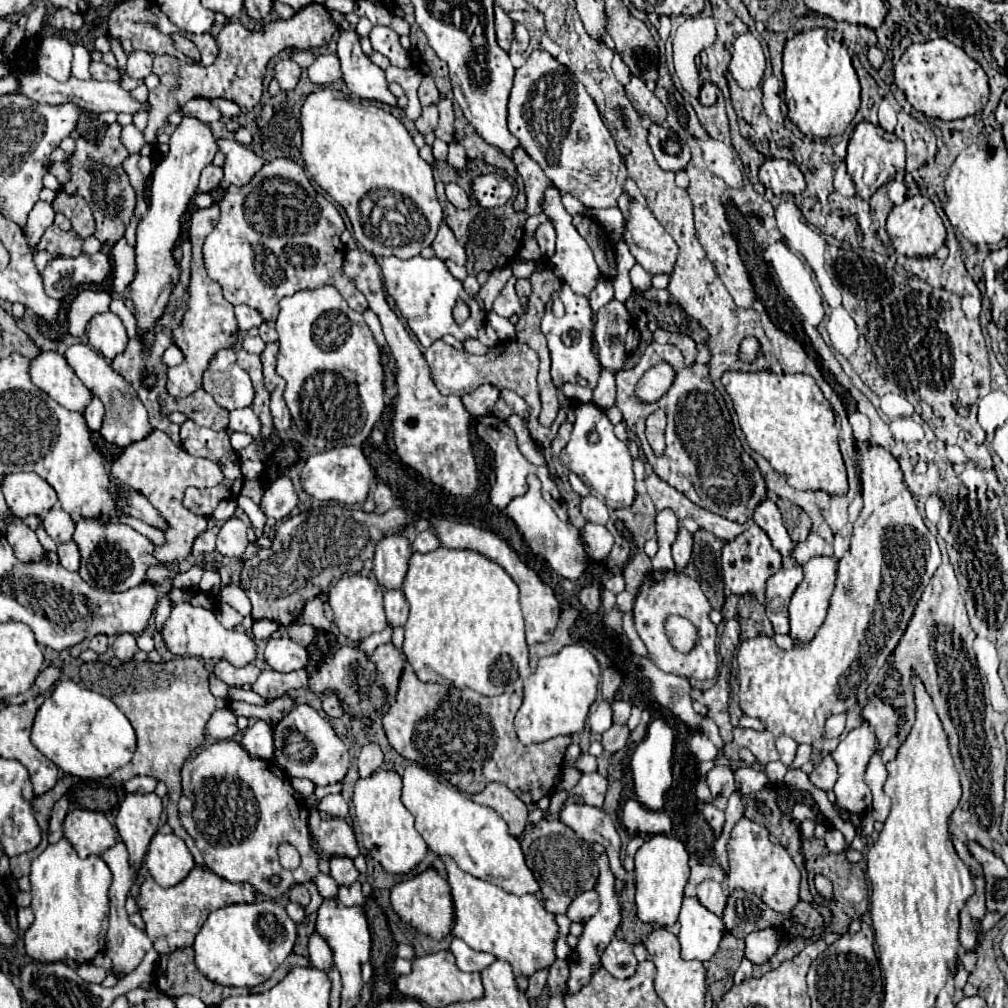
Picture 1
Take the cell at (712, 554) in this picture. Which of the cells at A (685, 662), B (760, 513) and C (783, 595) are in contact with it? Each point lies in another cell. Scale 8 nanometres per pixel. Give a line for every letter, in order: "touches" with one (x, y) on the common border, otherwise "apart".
A: touches (700, 586)
B: apart
C: apart

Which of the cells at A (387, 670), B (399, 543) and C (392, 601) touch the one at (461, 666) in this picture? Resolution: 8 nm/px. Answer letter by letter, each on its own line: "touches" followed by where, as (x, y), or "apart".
A: touches (404, 655)
B: touches (406, 571)
C: touches (408, 606)

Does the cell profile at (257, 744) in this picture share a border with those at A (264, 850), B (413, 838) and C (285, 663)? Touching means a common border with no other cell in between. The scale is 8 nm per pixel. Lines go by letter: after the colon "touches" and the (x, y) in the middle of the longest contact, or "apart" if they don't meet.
A: touches (251, 755)
B: apart
C: apart

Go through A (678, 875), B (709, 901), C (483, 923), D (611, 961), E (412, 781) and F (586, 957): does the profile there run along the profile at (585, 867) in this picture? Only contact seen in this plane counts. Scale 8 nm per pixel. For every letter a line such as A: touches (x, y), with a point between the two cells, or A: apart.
A: apart
B: apart
C: touches (545, 906)
D: apart
E: touches (528, 867)
F: touches (598, 871)

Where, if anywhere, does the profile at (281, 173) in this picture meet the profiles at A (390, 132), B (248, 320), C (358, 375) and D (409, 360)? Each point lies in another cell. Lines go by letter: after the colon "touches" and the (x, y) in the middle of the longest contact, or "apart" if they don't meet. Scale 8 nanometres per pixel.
A: touches (306, 171)
B: touches (253, 309)
C: touches (315, 288)
D: touches (352, 281)

